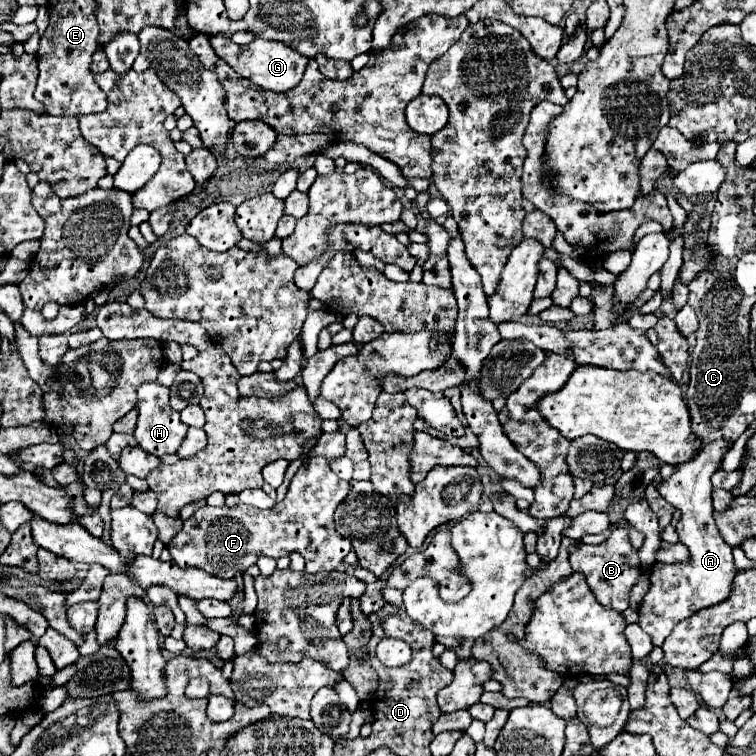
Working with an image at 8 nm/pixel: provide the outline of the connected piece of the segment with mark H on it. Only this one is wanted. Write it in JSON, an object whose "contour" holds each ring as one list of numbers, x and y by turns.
{"contour":[[146,382,138,388,138,426,134,432,134,438,138,440,140,448,146,450,148,454,176,454,176,450,182,444,182,438,186,436,188,426,182,424,180,414,176,410,172,410,170,402,168,402,168,394,170,390,166,386,162,386,160,382]]}

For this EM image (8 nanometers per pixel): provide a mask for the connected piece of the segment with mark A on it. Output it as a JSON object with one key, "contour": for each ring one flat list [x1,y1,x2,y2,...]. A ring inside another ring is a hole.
{"contour":[[714,440,706,444,700,454,686,462,676,466,670,478,662,480,656,488,658,492,678,510,682,510,682,522,676,524,680,542,688,548,690,560,682,564,654,564,650,572,650,590,646,592,638,614,640,614,640,628,652,636,654,646,662,646,662,642,668,638,672,628,686,620,688,616,696,614,702,608,714,606,722,600,726,600,732,592,732,580,736,576,734,560,732,560,732,548,722,540,720,530,714,522,714,508,712,508,712,484,710,478,716,470,722,468,722,460,726,452,732,448,730,442]]}

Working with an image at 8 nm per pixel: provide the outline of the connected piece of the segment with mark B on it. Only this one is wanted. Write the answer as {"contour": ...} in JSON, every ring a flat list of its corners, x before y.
{"contour":[[614,528,610,538,598,546,588,546,584,542,576,542,570,548,570,564,572,564,572,570,584,572,586,582,592,588,592,592,600,604,610,606,620,612,624,612,628,608,630,590,640,576,640,562,638,562,638,550,630,544,626,528]]}

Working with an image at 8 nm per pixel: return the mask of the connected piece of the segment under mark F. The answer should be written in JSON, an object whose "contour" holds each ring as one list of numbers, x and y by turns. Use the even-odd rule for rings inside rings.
{"contour":[[314,458,310,466,302,466,294,474,294,482,289,485,286,497,274,508,258,510,248,504,238,504,236,508,204,506,184,522,184,528,168,542,166,548,178,566,194,566,220,578,234,578,248,566,256,564,260,556,278,560,292,552,300,552,304,556,304,571,308,574,324,570,332,572,352,550,350,540,342,538,334,530,332,516,348,492,348,482,340,480,330,470,326,458]]}

